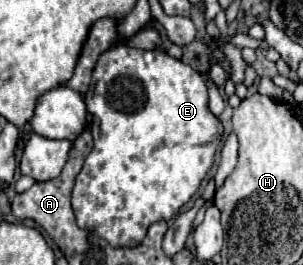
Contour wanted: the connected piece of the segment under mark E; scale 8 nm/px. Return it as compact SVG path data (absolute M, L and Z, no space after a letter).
M124 44L108 48L98 56L92 82L86 106L92 114L94 148L76 176L72 208L80 228L94 230L112 246L136 246L152 222L170 220L200 188L224 128L208 108L206 80L182 76L180 60L166 56L164 50L138 50Z

